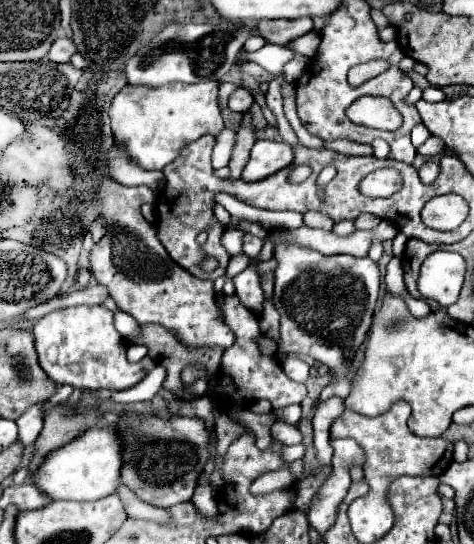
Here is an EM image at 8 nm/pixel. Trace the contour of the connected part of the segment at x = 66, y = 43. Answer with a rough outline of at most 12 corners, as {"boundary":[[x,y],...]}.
{"boundary":[[70,38],[54,40],[48,60],[68,62],[76,52]]}

